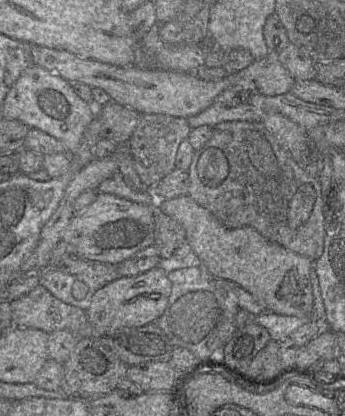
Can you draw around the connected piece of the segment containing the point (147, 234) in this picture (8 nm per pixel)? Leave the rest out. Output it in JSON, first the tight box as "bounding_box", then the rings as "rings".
{"bounding_box":[62,193,155,265],"rings":[[[98,193],[89,207],[73,217],[63,232],[62,241],[73,245],[83,260],[118,265],[136,252],[153,245],[154,232],[155,221],[151,204],[141,204],[111,194]]]}

